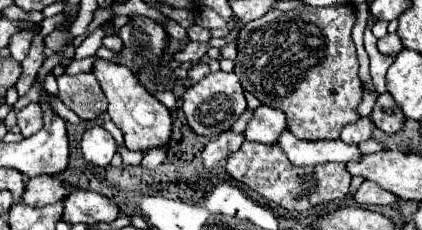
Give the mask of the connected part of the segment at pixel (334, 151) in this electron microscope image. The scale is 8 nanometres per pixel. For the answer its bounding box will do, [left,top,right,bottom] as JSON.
[280,131,362,165]

